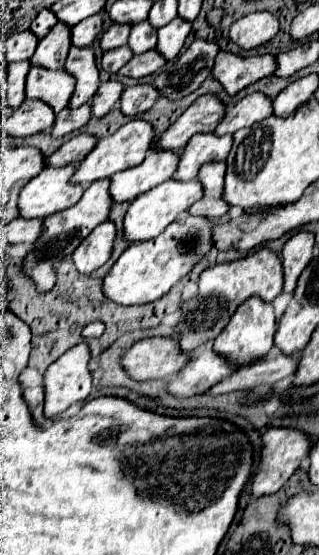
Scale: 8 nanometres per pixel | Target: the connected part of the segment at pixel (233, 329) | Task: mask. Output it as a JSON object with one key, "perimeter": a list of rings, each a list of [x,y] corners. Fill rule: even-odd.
{"perimeter":[[[250,297],[242,305],[238,305],[238,309],[230,317],[228,325],[214,339],[214,351],[224,355],[232,363],[248,365],[248,363],[254,363],[254,361],[266,357],[266,353],[274,345],[274,333],[276,333],[276,317],[274,317],[272,303],[264,303],[260,297]],[[248,345],[252,345],[252,347],[248,347]],[[248,351],[258,351],[258,353],[248,353]],[[248,359],[252,359],[252,361],[248,361]]]}

